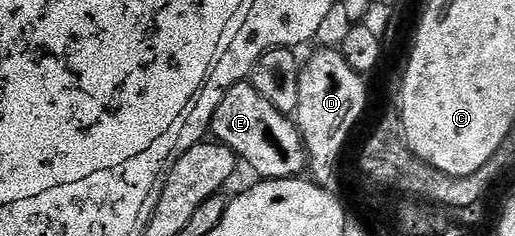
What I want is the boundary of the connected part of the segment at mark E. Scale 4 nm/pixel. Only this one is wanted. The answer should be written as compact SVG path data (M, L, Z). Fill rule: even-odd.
M250 80L235 85L225 95L225 99L221 99L221 107L217 107L213 115L210 136L218 144L232 149L236 158L242 164L244 161L256 173L256 178L272 181L306 174L309 169L307 148L303 145L299 126L267 97L270 96L256 89Z

